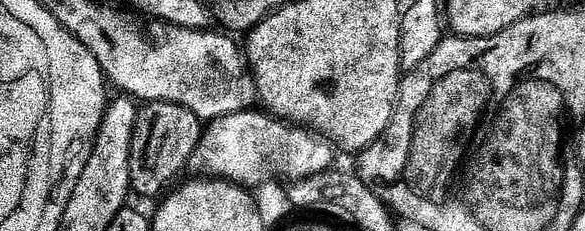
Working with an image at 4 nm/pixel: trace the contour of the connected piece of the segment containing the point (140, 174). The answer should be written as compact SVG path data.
M158 101L141 106L138 124L136 137L140 142L140 153L142 149L142 165L146 169L131 168L130 188L135 198L161 198L179 180L177 177L185 171L186 164L194 157L194 152L200 149L204 122L187 107Z

